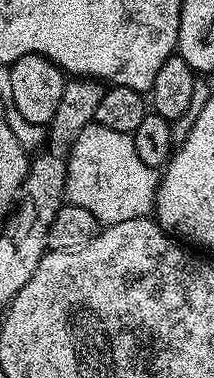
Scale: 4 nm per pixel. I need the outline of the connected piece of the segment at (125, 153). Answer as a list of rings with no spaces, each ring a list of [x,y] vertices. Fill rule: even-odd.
[[[96,122],[79,132],[68,156],[65,200],[85,207],[102,225],[147,216],[155,206],[159,170],[146,167],[134,150],[131,134],[102,127]]]

